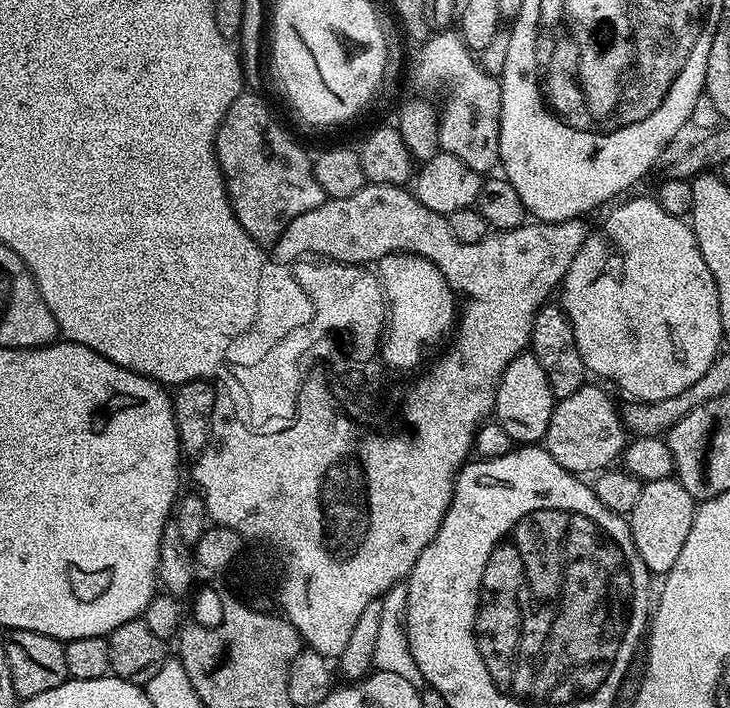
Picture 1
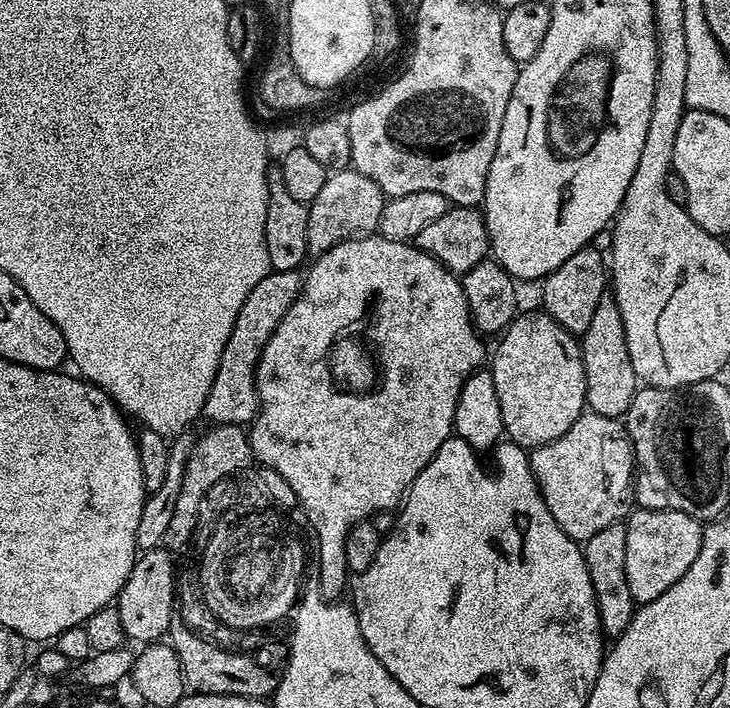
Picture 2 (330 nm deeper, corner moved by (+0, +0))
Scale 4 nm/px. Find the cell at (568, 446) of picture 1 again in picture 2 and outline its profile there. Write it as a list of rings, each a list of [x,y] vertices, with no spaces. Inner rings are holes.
[[[606,294],[598,302],[598,310],[594,310],[594,319],[590,326],[586,326],[584,335],[579,337],[580,353],[586,374],[586,398],[584,399],[587,411],[597,412],[602,416],[623,417],[628,411],[630,402],[638,391],[636,371],[630,362],[630,350],[626,350],[626,330],[622,326],[622,314],[618,314],[618,306],[611,295]]]

